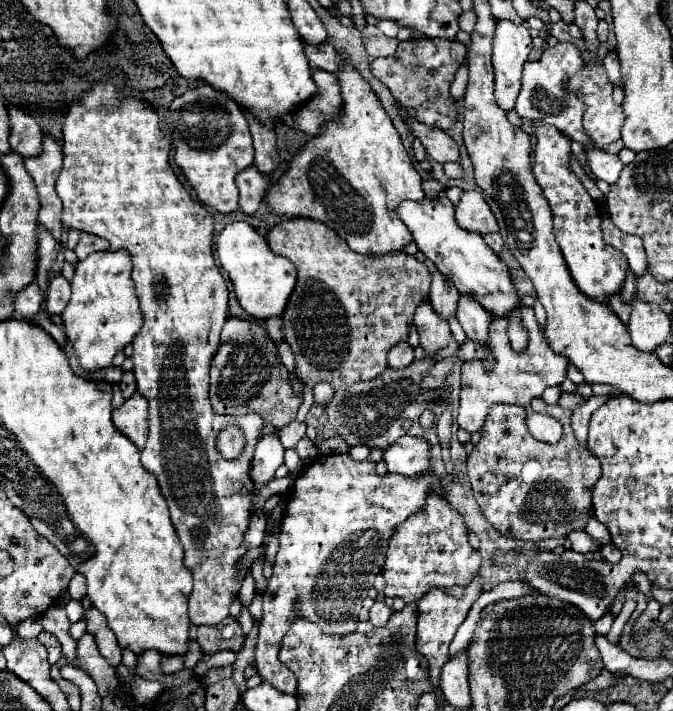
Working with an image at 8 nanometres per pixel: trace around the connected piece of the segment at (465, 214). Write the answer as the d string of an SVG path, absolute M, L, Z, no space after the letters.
M464 191L454 207L454 215L456 223L466 231L476 231L480 235L498 231L498 223L480 191Z

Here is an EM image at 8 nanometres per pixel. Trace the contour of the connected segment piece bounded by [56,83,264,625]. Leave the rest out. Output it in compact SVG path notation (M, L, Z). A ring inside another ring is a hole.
M96 83L94 89L90 89L88 93L84 93L84 99L80 103L74 103L64 119L64 127L62 127L62 133L64 133L64 167L62 167L62 173L58 177L58 183L56 183L56 191L58 191L58 197L62 199L62 227L64 229L78 229L78 231L86 231L86 233L92 233L92 235L98 235L102 239L108 239L112 249L110 251L118 251L118 249L126 249L132 257L132 279L136 283L136 293L138 293L138 299L140 299L140 307L142 307L142 313L144 313L144 327L142 331L134 337L132 341L132 361L134 361L134 375L136 375L136 383L138 383L138 393L142 397L148 399L148 423L150 423L150 433L148 433L148 441L146 441L146 447L142 451L142 467L146 471L150 471L152 475L156 475L158 479L158 485L162 489L162 495L166 497L166 503L170 507L170 517L172 517L172 523L176 527L176 533L184 545L184 565L192 571L194 575L194 591L188 599L188 613L190 613L190 621L194 625L218 625L220 621L224 621L228 617L228 609L232 605L232 601L238 597L240 593L240 587L242 587L242 581L244 577L252 571L250 565L242 567L242 557L246 555L246 547L244 547L244 533L248 529L248 523L250 523L250 515L252 515L252 493L254 493L254 483L250 479L250 463L252 463L252 457L254 457L254 447L262 435L262 427L264 427L264 419L258 415L258 413L252 413L252 415L242 415L242 417L232 417L232 415L218 415L212 411L212 405L210 405L210 399L208 399L208 387L210 387L210 365L212 365L212 357L216 355L216 349L220 347L220 331L222 331L222 325L228 317L228 289L226 289L226 281L220 273L220 269L216 267L214 263L214 255L212 255L212 233L214 233L214 221L212 221L212 215L204 209L202 203L194 201L190 197L190 193L186 191L186 187L180 183L178 175L172 171L172 165L170 165L170 143L168 139L164 137L160 125L158 125L158 113L146 105L144 101L140 99L134 99L134 97L126 97L126 99L120 99L118 97L118 89L114 85L104 85L104 83ZM228 423L238 423L242 427L242 431L246 433L248 437L248 445L246 445L246 451L242 453L240 459L236 461L226 461L222 459L222 455L218 451L214 451L214 435L218 435L218 431L228 425Z

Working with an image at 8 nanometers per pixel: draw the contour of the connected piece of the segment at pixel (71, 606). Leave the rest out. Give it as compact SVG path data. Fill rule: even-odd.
M68 601L66 603L66 611L68 611L68 619L70 619L70 623L78 623L80 619L82 619L82 615L84 615L84 607L82 607L82 603L80 601Z

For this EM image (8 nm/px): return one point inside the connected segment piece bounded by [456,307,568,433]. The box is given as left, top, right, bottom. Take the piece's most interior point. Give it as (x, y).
(517, 378)

